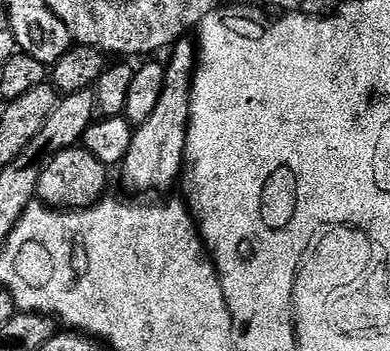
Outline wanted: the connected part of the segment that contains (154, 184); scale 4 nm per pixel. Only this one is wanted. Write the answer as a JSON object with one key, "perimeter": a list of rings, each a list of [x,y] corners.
{"perimeter":[[[187,38],[179,39],[170,51],[171,58],[166,61],[164,70],[165,80],[161,97],[157,100],[157,105],[153,108],[153,113],[146,120],[145,124],[134,129],[131,135],[129,151],[126,152],[125,160],[119,165],[121,180],[129,190],[139,192],[157,192],[169,187],[180,177],[185,164],[184,149],[187,147],[187,124],[190,118],[190,92],[191,81],[194,78],[195,67],[197,65],[196,45]]]}

